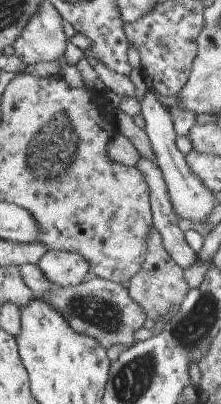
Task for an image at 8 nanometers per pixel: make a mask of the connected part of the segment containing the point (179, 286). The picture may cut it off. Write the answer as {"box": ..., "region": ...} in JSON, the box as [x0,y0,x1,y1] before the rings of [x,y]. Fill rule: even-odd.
{"box":[126,225,188,320],"region":[[[151,225],[150,232],[146,236],[146,256],[144,262],[140,266],[140,270],[128,280],[126,288],[130,298],[142,308],[145,315],[153,316],[153,318],[163,320],[164,314],[169,309],[178,305],[184,300],[184,296],[188,292],[188,286],[183,278],[183,270],[176,266],[176,262],[168,256],[168,252],[162,246],[160,234]]]}

